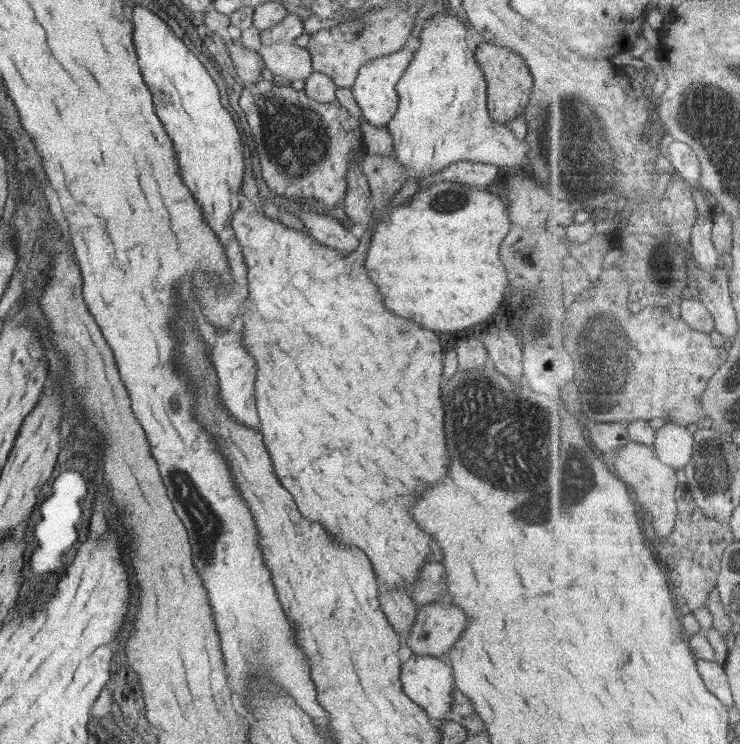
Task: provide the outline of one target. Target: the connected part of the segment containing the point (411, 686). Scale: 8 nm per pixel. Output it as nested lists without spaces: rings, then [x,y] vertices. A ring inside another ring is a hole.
[[[415,654],[410,656],[401,664],[400,680],[406,696],[411,698],[418,706],[421,706],[430,719],[437,722],[458,719],[457,713],[452,712],[453,670],[443,657]]]

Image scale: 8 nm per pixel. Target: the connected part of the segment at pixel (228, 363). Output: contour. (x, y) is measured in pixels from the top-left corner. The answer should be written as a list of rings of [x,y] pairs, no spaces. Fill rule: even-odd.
[[[230,330],[224,334],[214,334],[214,344],[210,346],[212,350],[212,362],[218,374],[220,382],[220,394],[226,410],[242,424],[250,428],[258,429],[258,412],[254,404],[254,378],[256,378],[256,364],[252,362],[252,356],[246,354],[242,348],[242,334],[238,330]]]

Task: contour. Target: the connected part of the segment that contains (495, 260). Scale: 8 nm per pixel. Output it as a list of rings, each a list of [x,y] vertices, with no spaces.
[[[442,178],[438,179],[432,185],[426,185],[419,189],[413,194],[411,201],[403,205],[389,205],[391,199],[388,198],[388,202],[384,206],[378,207],[376,205],[376,208],[374,208],[371,214],[369,226],[371,226],[370,232],[372,232],[372,236],[370,236],[368,256],[366,256],[366,262],[364,262],[365,274],[368,275],[369,280],[372,280],[378,286],[378,290],[382,292],[381,296],[384,296],[386,308],[402,318],[407,318],[411,322],[416,322],[420,326],[435,332],[456,332],[456,330],[464,330],[464,328],[470,328],[474,324],[480,324],[490,314],[494,314],[496,308],[500,306],[500,302],[504,298],[504,290],[508,286],[508,274],[506,274],[504,264],[500,262],[500,244],[502,244],[504,236],[510,230],[508,203],[502,201],[500,197],[492,195],[486,188],[474,188],[469,184],[459,183],[457,180],[445,181]]]

